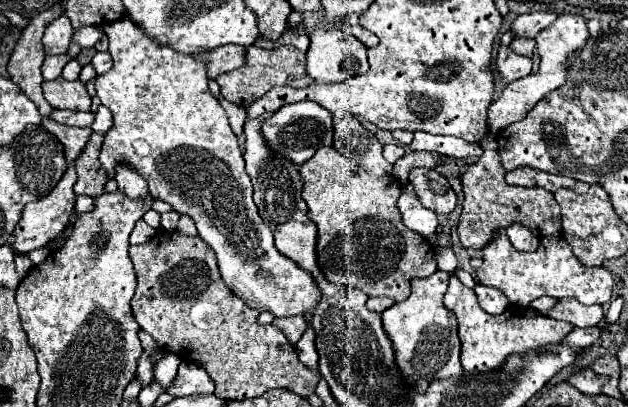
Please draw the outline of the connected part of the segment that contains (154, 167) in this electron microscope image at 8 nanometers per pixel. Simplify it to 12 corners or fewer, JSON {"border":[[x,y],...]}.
{"border":[[131,20],[95,78],[133,166],[277,318],[321,290],[273,246],[207,68]]}

